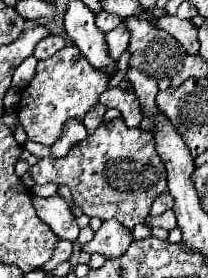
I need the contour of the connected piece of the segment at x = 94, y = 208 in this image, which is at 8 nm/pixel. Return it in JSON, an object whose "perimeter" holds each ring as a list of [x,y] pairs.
{"perimeter":[[[115,118],[107,124],[101,124],[95,130],[95,134],[89,134],[67,156],[63,156],[63,158],[47,156],[37,166],[29,168],[29,172],[33,174],[37,184],[55,182],[55,184],[69,186],[73,200],[83,208],[85,216],[89,216],[89,218],[97,216],[101,220],[115,218],[125,228],[133,228],[133,226],[141,224],[149,216],[149,208],[151,208],[153,200],[161,192],[167,192],[167,172],[165,172],[161,158],[157,156],[157,152],[153,148],[153,134],[149,130],[143,130],[143,128],[127,128],[121,118]]]}

